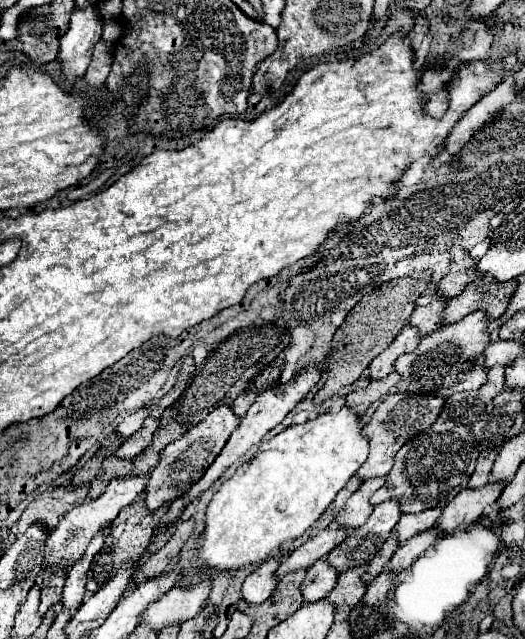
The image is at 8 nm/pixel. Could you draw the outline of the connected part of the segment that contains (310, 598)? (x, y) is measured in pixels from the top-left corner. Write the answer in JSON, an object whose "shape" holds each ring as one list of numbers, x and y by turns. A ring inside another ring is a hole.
{"shape":[[327,558,317,560,309,568,309,572,305,576,305,582,301,586,305,602,317,602,317,600,327,598,327,594,335,588,337,578,339,578,339,572,329,564]]}

